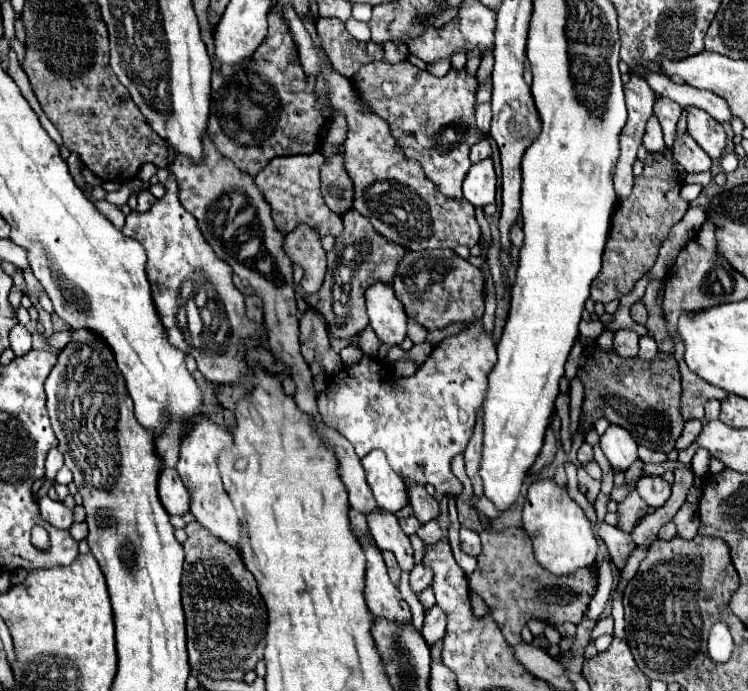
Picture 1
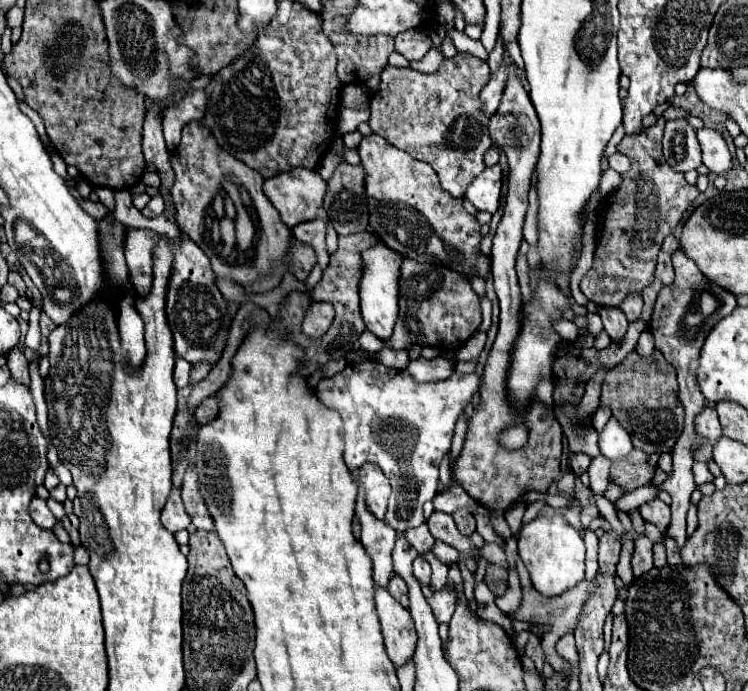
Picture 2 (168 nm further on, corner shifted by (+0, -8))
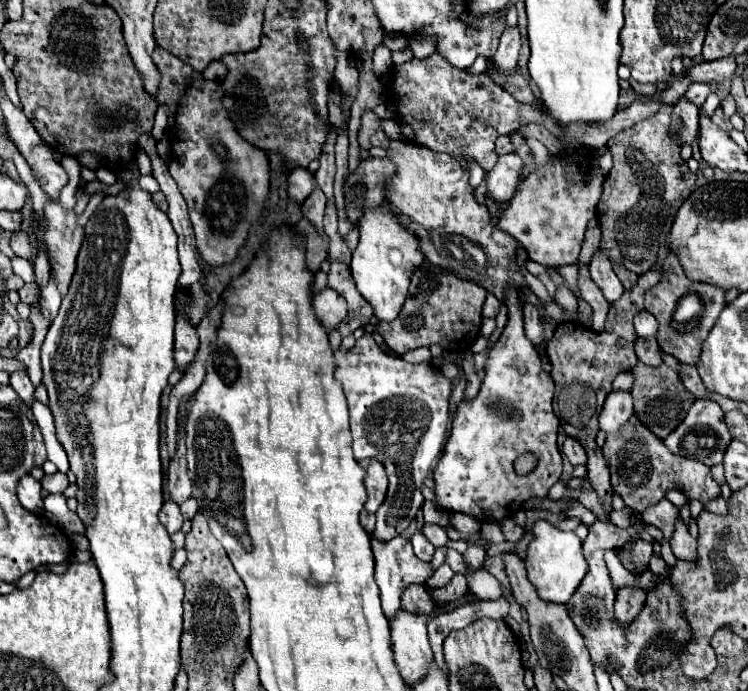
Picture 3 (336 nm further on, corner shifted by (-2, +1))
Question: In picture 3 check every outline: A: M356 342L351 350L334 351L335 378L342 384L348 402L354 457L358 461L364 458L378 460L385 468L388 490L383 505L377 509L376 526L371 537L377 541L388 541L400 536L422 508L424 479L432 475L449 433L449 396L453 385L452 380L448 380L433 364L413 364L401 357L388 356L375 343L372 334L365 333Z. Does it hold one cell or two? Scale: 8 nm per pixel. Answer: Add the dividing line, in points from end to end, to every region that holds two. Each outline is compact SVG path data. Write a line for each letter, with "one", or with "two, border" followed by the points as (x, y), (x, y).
A: one

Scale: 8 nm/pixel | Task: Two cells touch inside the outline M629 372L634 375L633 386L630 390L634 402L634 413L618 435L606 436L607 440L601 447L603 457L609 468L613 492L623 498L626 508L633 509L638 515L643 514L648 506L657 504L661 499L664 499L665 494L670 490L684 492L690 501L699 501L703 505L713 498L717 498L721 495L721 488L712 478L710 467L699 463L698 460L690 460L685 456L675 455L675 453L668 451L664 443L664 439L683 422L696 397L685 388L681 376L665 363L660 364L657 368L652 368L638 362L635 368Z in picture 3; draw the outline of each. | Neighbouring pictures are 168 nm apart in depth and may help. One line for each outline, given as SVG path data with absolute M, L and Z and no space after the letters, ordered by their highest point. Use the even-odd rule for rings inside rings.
M638 362L629 372L634 375L630 390L634 402L634 413L655 436L664 440L683 422L696 397L685 388L681 376L665 363L652 368Z
M636 413L630 416L618 435L606 437L601 450L609 468L613 492L623 498L626 508L633 509L638 515L664 499L670 490L684 492L690 501L699 501L703 505L721 495L721 488L712 478L710 467L668 451L664 440L642 424Z

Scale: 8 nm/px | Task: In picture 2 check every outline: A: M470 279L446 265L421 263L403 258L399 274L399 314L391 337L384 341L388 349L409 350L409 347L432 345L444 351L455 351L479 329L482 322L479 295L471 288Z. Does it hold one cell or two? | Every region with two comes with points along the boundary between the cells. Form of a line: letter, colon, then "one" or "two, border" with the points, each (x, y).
A: one

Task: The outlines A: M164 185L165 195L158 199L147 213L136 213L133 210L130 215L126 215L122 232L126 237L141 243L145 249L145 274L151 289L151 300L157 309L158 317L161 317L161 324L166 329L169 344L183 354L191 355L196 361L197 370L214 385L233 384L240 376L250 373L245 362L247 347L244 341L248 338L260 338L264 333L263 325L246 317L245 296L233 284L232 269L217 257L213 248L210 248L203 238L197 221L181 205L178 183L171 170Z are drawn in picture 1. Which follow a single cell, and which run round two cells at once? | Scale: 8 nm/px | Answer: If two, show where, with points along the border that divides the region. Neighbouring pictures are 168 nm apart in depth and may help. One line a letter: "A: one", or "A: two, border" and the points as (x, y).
A: one

